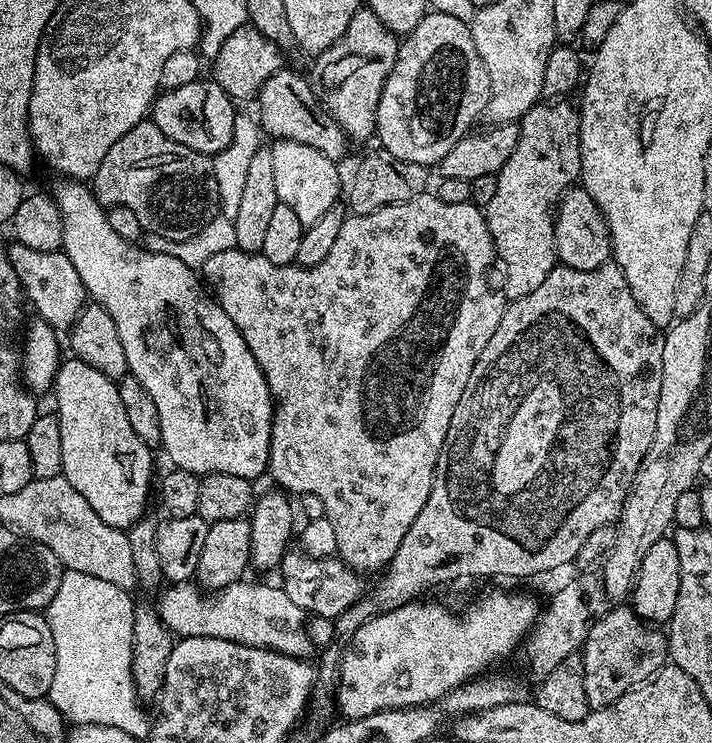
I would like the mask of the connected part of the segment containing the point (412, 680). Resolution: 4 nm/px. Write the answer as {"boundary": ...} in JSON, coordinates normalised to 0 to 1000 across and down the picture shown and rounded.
{"boundary":[[[685,797],[681,802],[674,802],[647,829],[639,829],[629,818],[622,818],[618,813],[590,813],[596,810],[580,810],[566,813],[553,821],[539,824],[535,829],[520,832],[520,837],[514,837],[508,843],[503,843],[503,848],[487,863],[483,883],[476,884],[478,890],[478,913],[472,922],[471,946],[485,958],[489,969],[507,968],[511,964],[522,962],[527,958],[542,957],[545,954],[576,953],[583,949],[600,949],[608,943],[618,943],[624,937],[638,930],[640,925],[646,925],[653,917],[664,915],[676,907],[684,906],[701,888],[708,888],[719,876],[732,871],[733,863],[747,849],[747,844],[758,828],[761,818],[747,802],[740,802],[736,797]]]}

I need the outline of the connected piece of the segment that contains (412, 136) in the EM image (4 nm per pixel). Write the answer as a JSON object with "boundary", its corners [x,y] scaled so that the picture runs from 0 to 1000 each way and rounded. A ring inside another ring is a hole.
{"boundary":[[[603,13],[593,30],[562,54],[553,94],[548,94],[542,116],[537,116],[537,132],[531,132],[527,187],[534,187],[532,198],[553,207],[553,213],[565,213],[565,218],[617,222],[640,192],[664,176],[667,167],[663,166],[684,152],[687,132],[688,100],[683,100],[683,89],[671,78],[662,36],[650,27],[632,24],[632,19]]]}

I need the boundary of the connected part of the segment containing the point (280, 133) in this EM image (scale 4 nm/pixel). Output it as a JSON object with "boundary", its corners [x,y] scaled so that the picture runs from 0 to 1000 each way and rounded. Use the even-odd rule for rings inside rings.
{"boundary":[[[395,89],[385,100],[379,100],[379,105],[374,105],[357,140],[365,144],[364,171],[375,182],[378,178],[383,190],[424,191],[424,197],[441,197],[441,202],[458,207],[458,213],[482,217],[480,213],[492,198],[489,183],[480,175],[480,170],[469,164],[466,155],[456,151],[431,101],[420,102],[419,98],[409,97],[404,89]]]}

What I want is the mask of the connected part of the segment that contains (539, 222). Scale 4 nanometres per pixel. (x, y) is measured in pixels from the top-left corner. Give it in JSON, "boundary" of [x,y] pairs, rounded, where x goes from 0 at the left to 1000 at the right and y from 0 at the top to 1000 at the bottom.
{"boundary":[[[775,132],[753,140],[728,163],[728,197],[722,197],[722,207],[711,213],[711,223],[705,223],[705,229],[697,233],[699,256],[694,256],[694,268],[678,281],[680,297],[684,299],[691,316],[695,343],[701,354],[702,350],[708,354],[706,392],[719,404],[744,396],[744,390],[756,390],[756,385],[767,380],[767,369],[772,369],[772,363],[784,355],[778,287],[788,264],[815,241],[815,152],[805,141],[802,145],[795,136],[792,132]]]}

